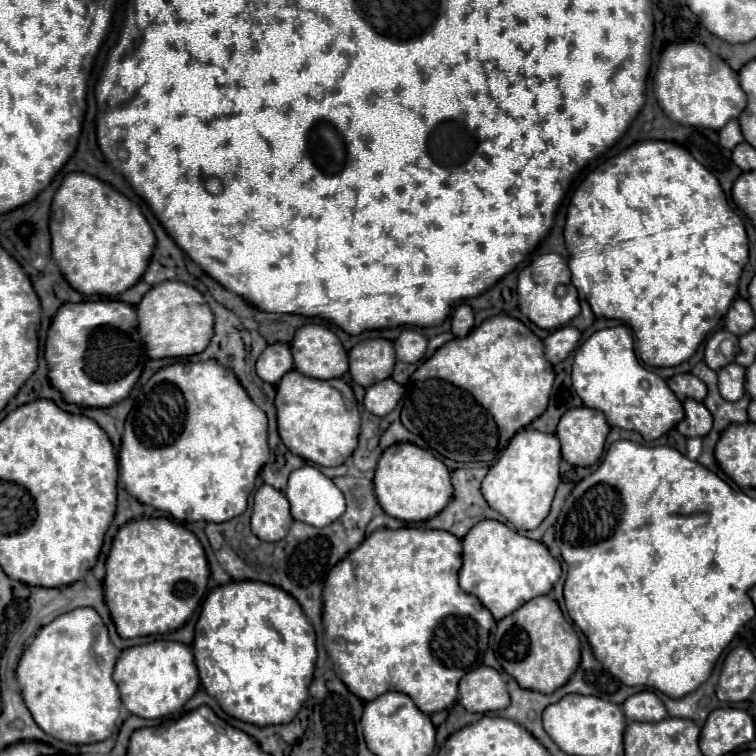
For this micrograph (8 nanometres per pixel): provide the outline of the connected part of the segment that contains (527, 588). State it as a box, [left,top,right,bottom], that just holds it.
[460,520,560,620]

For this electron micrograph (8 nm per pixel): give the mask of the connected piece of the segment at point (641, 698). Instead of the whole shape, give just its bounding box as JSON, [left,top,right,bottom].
[622,690,666,722]

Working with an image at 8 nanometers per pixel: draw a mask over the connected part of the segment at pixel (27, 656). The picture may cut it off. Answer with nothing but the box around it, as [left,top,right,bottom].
[16,608,122,744]

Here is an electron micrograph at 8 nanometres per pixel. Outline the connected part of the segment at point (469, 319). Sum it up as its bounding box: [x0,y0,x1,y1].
[452,304,474,338]

